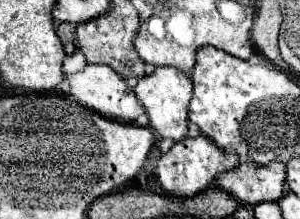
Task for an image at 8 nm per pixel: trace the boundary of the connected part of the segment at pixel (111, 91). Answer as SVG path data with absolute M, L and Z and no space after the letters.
M88 64L82 72L68 76L68 82L70 82L70 94L76 98L76 102L94 110L94 112L98 112L104 118L132 124L140 114L144 114L144 108L140 108L140 102L136 100L134 90L126 84L124 78L120 78L108 66L102 66L102 64L90 66Z

